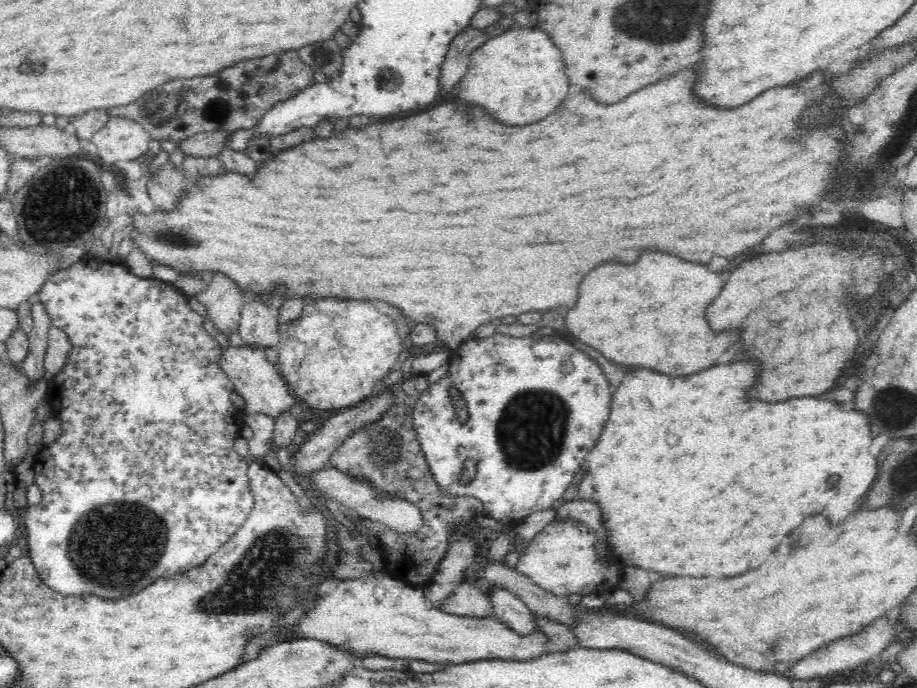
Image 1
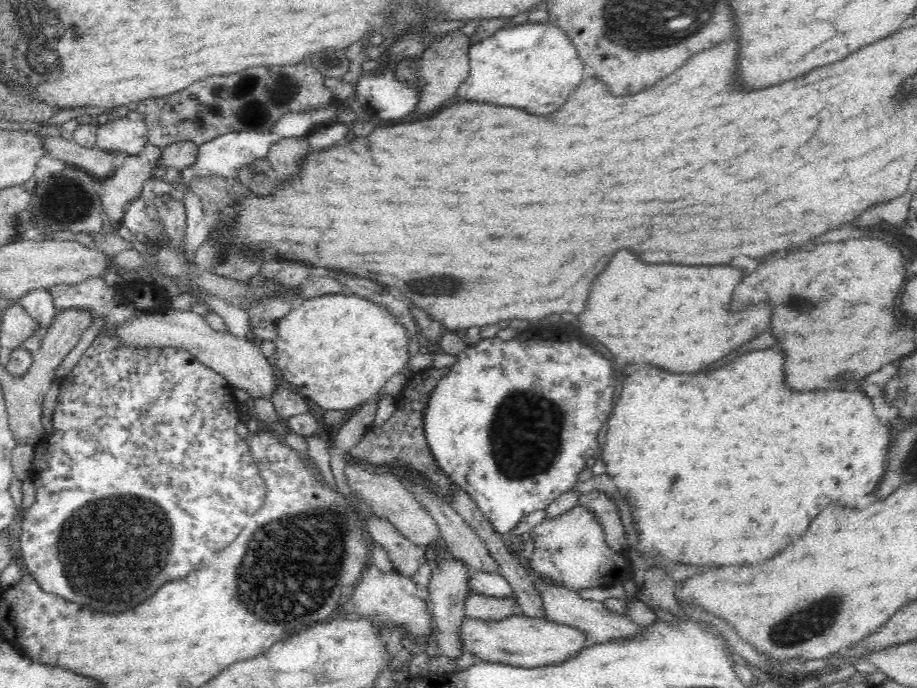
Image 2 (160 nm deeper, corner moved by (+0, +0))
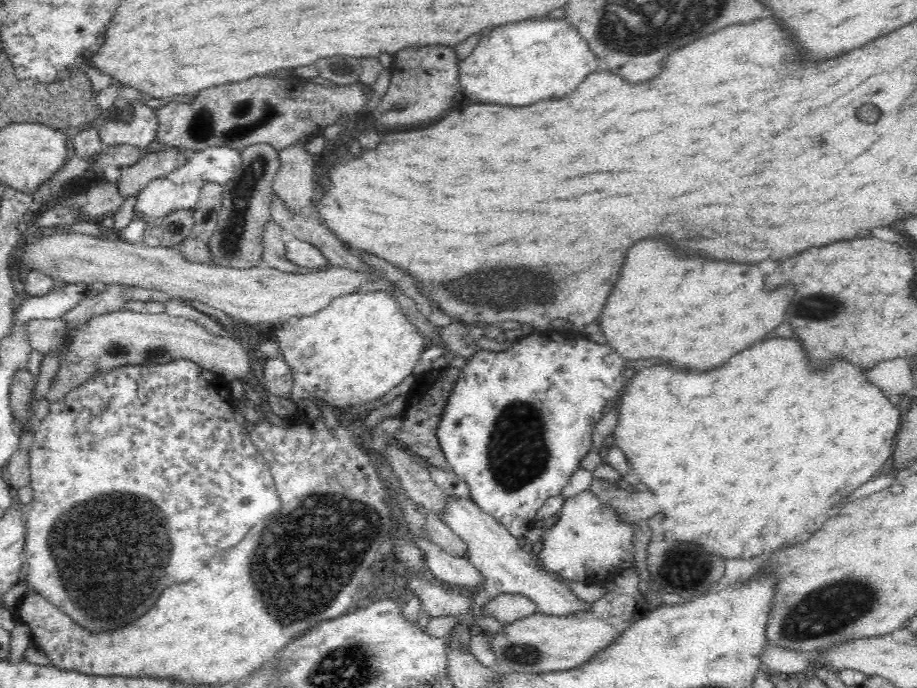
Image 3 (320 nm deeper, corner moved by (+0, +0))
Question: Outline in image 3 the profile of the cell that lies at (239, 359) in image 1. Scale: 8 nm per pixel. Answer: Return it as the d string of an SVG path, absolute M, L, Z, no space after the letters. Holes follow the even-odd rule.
M120 310L110 314L102 314L90 318L90 322L84 323L77 329L68 329L66 322L60 319L36 320L26 324L26 339L36 352L46 355L48 352L56 352L67 348L66 358L62 358L60 368L54 376L50 390L45 398L49 402L56 402L64 398L70 390L80 386L82 382L90 380L96 372L106 372L118 366L136 366L136 364L166 364L170 360L185 358L194 361L198 366L211 370L222 375L228 382L244 378L250 372L250 349L242 343L242 339L227 336L212 335L204 327L187 318L175 318L168 316L165 312L162 314L140 314L140 312L130 312L130 310Z

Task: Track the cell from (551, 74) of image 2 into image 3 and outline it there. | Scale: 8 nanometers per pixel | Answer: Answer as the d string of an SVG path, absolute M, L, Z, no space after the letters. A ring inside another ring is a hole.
M526 20L498 26L486 36L474 52L459 62L459 91L474 102L494 102L506 106L528 106L550 96L570 94L590 72L600 69L596 53L582 39L578 29L566 20Z

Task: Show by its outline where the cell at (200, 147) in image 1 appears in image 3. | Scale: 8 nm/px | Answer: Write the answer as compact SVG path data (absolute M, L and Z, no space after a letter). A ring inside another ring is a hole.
M174 147L162 148L156 152L145 154L136 164L120 168L121 178L118 180L118 193L124 198L136 197L152 180L171 174L189 161L190 150Z

